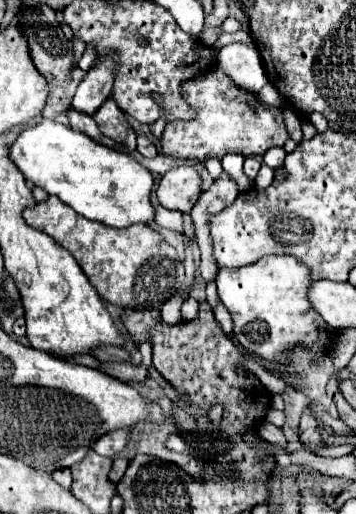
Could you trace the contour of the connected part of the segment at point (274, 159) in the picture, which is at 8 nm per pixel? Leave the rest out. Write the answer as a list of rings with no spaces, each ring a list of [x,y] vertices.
[[[268,149],[266,155],[264,155],[264,163],[272,169],[278,169],[282,165],[284,157],[286,157],[286,153],[282,149]]]

